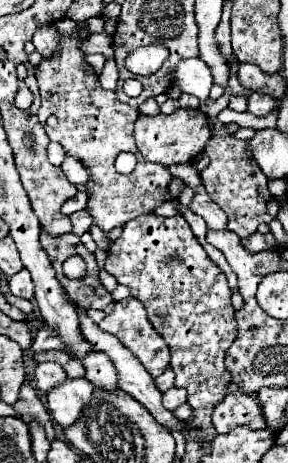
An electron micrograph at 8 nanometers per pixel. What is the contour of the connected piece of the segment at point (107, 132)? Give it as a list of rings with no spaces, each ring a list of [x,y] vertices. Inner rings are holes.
[[[87,22],[77,24],[77,34],[61,34],[59,48],[55,50],[53,58],[41,60],[35,68],[41,94],[39,122],[45,126],[49,138],[63,146],[67,156],[77,158],[85,168],[89,168],[89,200],[85,210],[103,232],[109,232],[115,226],[123,226],[125,222],[141,214],[149,214],[153,208],[161,206],[165,202],[167,184],[173,176],[165,166],[141,158],[133,140],[133,124],[139,112],[129,104],[119,102],[115,92],[101,88],[99,76],[85,62],[85,52],[81,50],[87,38]],[[49,116],[57,118],[55,128],[47,126]],[[119,152],[133,152],[137,156],[137,168],[129,176],[115,172],[115,158]]]

